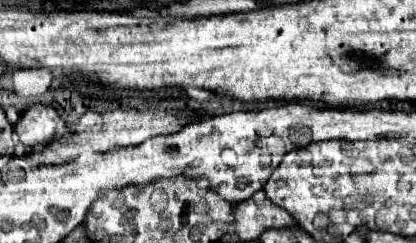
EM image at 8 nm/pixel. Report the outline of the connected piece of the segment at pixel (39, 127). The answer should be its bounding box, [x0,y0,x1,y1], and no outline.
[16,105,60,145]

